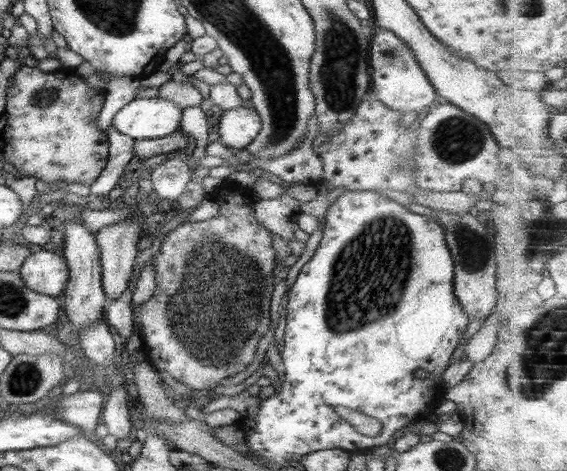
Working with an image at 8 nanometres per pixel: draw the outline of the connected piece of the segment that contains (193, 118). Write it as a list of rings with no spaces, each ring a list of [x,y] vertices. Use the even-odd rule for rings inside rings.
[[[201,106],[182,109],[180,128],[196,140],[196,148],[192,155],[196,163],[206,157],[205,150],[213,138],[208,133],[209,127],[207,126],[207,122],[208,119],[205,117],[205,111],[201,109]]]

